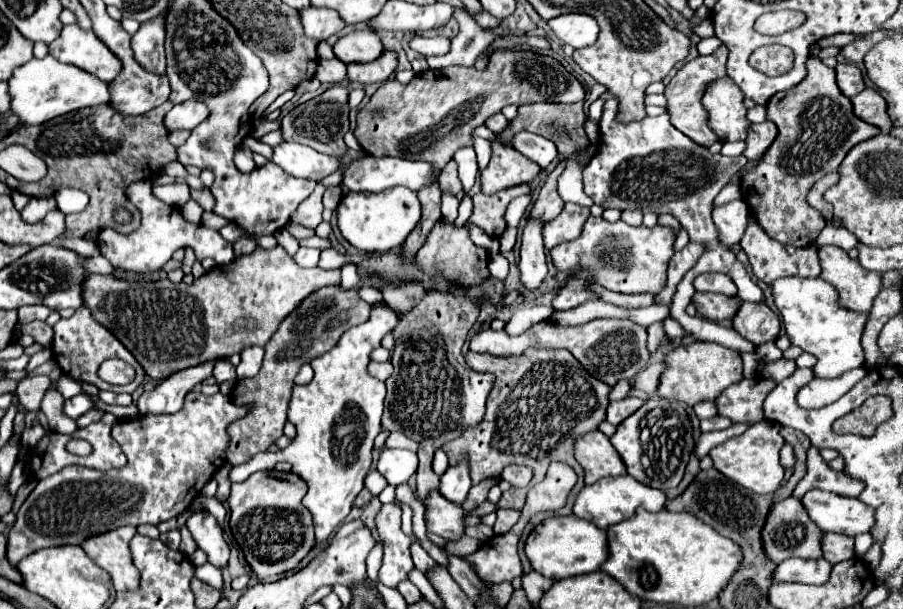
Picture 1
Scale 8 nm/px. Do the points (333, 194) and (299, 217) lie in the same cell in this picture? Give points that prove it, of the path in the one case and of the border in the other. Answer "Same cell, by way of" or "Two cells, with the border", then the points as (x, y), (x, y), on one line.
Two cells, with the border (325, 208), (323, 206), (323, 196), (327, 188)

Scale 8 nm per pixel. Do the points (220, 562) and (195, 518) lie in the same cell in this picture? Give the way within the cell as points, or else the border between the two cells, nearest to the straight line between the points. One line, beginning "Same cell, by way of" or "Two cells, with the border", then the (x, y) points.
Same cell, by way of (209, 540)

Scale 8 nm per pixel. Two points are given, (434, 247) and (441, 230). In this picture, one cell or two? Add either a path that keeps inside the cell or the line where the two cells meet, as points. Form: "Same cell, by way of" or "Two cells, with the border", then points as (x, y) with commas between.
Same cell, by way of (434, 239)

